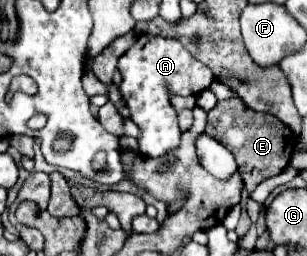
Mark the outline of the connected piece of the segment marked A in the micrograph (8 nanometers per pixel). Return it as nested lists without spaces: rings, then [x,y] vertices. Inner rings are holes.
[[[148,33],[140,35],[140,39],[118,59],[118,71],[122,75],[120,93],[130,109],[130,119],[140,129],[140,151],[148,157],[158,157],[170,149],[176,149],[182,131],[178,127],[170,95],[198,95],[214,81],[212,71],[194,59],[180,41],[170,37],[154,37]]]

